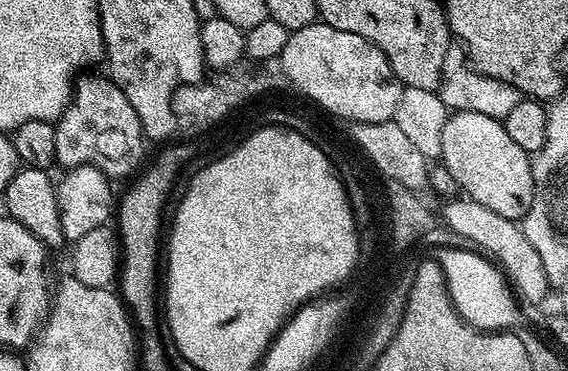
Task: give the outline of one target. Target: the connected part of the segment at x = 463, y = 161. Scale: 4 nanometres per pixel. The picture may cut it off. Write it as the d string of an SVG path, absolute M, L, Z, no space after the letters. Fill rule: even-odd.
M454 111L441 132L441 162L452 172L460 191L497 216L522 220L535 195L532 159L505 132L502 121L481 112Z

